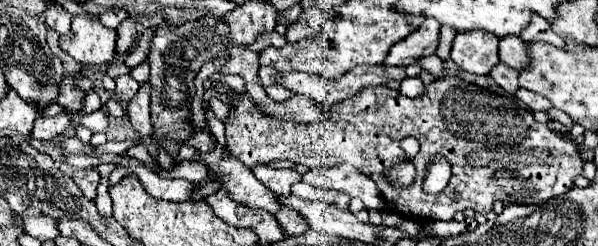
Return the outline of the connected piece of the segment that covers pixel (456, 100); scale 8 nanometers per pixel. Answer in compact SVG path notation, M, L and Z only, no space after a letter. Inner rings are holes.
M440 76L438 80L434 80L432 84L428 84L428 86L426 86L426 90L424 90L424 94L422 94L422 96L418 96L418 98L408 98L408 96L402 96L402 94L400 94L398 90L392 90L392 88L388 88L388 86L368 86L368 88L364 88L364 90L360 90L360 94L356 94L356 96L352 96L352 98L346 98L344 102L338 102L336 106L324 106L324 114L322 114L322 118L320 118L318 122L308 122L308 124L298 124L298 122L290 122L290 120L280 120L280 118L272 116L272 114L266 114L264 110L260 110L260 106L258 106L258 104L254 102L254 100L250 100L250 96L248 96L248 94L244 94L244 92L242 92L242 94L236 94L236 96L232 96L234 92L232 92L232 90L230 90L230 88L228 88L226 84L222 84L222 82L220 82L220 84L216 84L216 86L214 86L214 90L216 90L216 92L218 92L220 96L226 96L226 98L228 98L228 104L230 104L228 116L226 116L226 118L222 120L222 122L224 122L224 126L226 126L226 150L228 150L228 154L234 154L234 158L240 158L240 162L242 162L244 166L248 166L248 168L252 170L254 166L258 166L258 164L266 164L266 162L270 162L270 160L292 160L292 162L296 162L296 164L306 164L308 168L320 168L320 166L326 166L326 164L328 164L328 166L340 164L340 156L356 156L356 158L358 158L358 156L362 156L362 162L360 162L360 166L358 166L358 168L360 168L360 170L362 170L364 174L368 174L368 176L370 176L370 178L372 178L372 180L376 182L376 186L380 188L380 192L382 192L382 196L384 196L384 200L386 200L386 204L388 204L388 206L390 206L390 208L392 208L394 212L398 212L400 216L406 216L406 218L430 218L430 220L452 220L454 212L458 212L458 210L466 210L466 208L472 208L472 210L474 210L474 212L478 212L478 214L488 214L488 212L492 210L492 204L494 204L496 200L500 200L500 202L506 202L506 204L542 204L542 202L546 202L546 200L550 200L550 198L554 198L554 196L560 196L560 194L568 192L570 188L574 188L574 178L576 178L578 174L582 174L582 158L580 158L580 152L578 152L578 148L576 148L576 146L574 146L572 142L564 140L562 136L556 136L554 132L550 132L546 124L540 124L540 122L536 122L536 120L532 118L532 114L530 114L530 112L528 112L526 108L522 108L522 106L520 106L518 102L516 102L516 98L514 98L514 96L508 96L508 92L506 92L506 90L502 90L500 86L496 86L496 84L494 84L492 88L480 88L480 86L476 86L476 84L470 84L470 82L462 80L462 78L458 78L458 76ZM406 136L414 136L414 138L416 138L416 140L420 142L420 152L418 152L418 154L416 154L414 158L408 158L408 156L406 156L406 152L404 152L404 150L400 148L400 140L402 140L402 138L406 138ZM436 154L442 154L442 156L446 156L446 158L448 158L448 162L452 164L452 178L450 178L450 184L448 184L448 186L446 186L446 188L444 188L442 192L438 192L438 194L426 194L426 192L422 190L422 178L424 178L424 174L426 174L426 168L422 168L422 166L424 166L424 164L428 164L428 160L430 160L432 156L436 156ZM396 156L406 156L406 160L414 164L414 168L416 168L416 176L414 176L414 184L410 184L410 186L406 186L406 188L400 188L400 190L398 190L398 188L394 188L394 190L390 192L390 184L388 184L388 180L386 180L386 174L384 174L384 170L386 170L386 168L390 168L390 166L392 166L392 164L396 162ZM454 192L458 192L458 194L460 194L460 198L458 198L458 200L454 200Z

